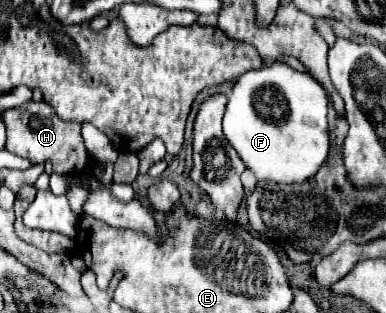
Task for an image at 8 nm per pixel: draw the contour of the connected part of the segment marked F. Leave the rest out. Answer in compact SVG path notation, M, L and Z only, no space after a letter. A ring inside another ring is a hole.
M274 62L272 66L262 66L260 70L248 70L236 80L228 96L224 134L230 146L240 154L244 164L256 174L258 180L276 184L302 184L320 170L330 154L326 90L308 72L298 72L284 62ZM262 88L284 92L290 112L286 120L274 124L258 118L252 102L256 90Z

